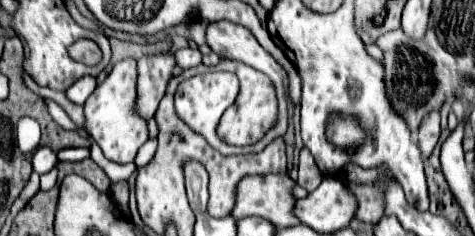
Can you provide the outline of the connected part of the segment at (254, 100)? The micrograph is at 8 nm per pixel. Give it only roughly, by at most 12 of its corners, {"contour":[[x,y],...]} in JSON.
{"contour":[[221,60],[241,83],[221,117],[219,136],[235,146],[259,142],[277,122],[275,86],[251,66]]}

